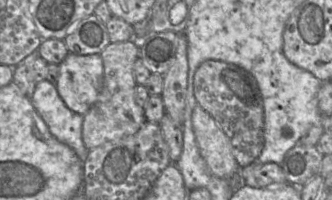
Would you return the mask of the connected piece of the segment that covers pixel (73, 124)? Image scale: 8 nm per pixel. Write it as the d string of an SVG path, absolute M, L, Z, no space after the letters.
M47 80L36 83L30 100L51 135L72 148L84 162L89 149L82 139L83 115L70 110L61 99L56 85Z

